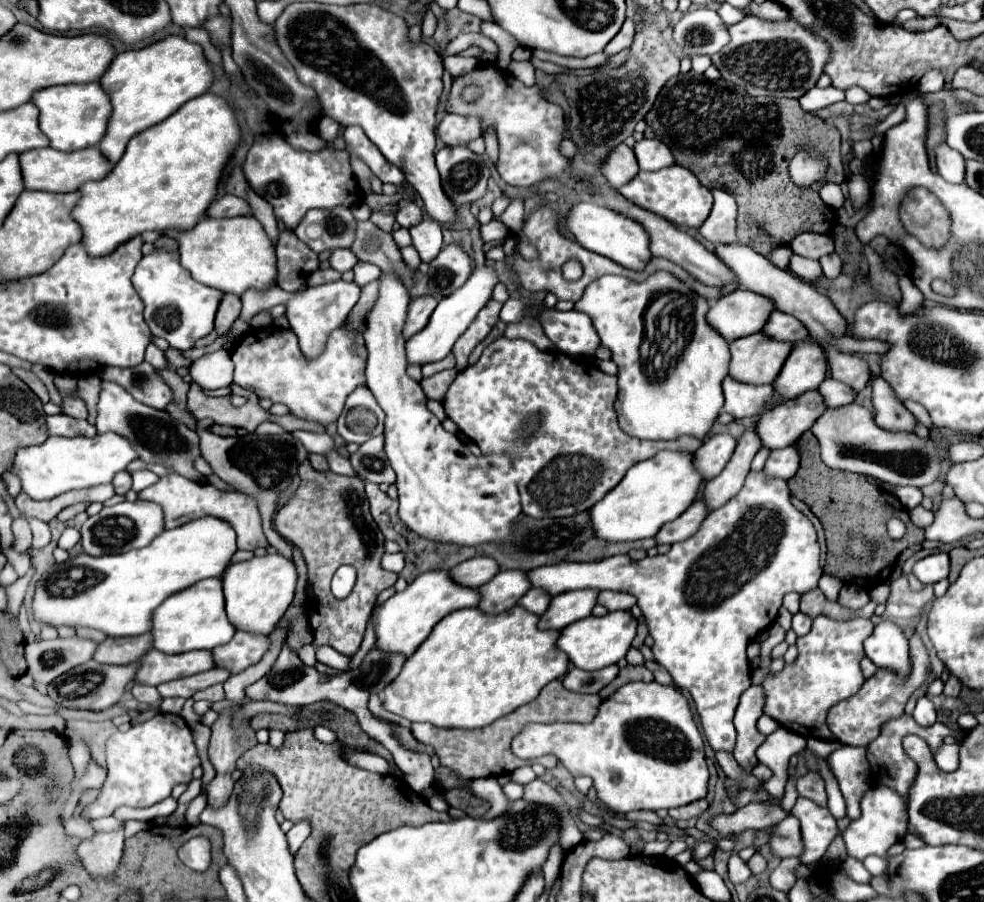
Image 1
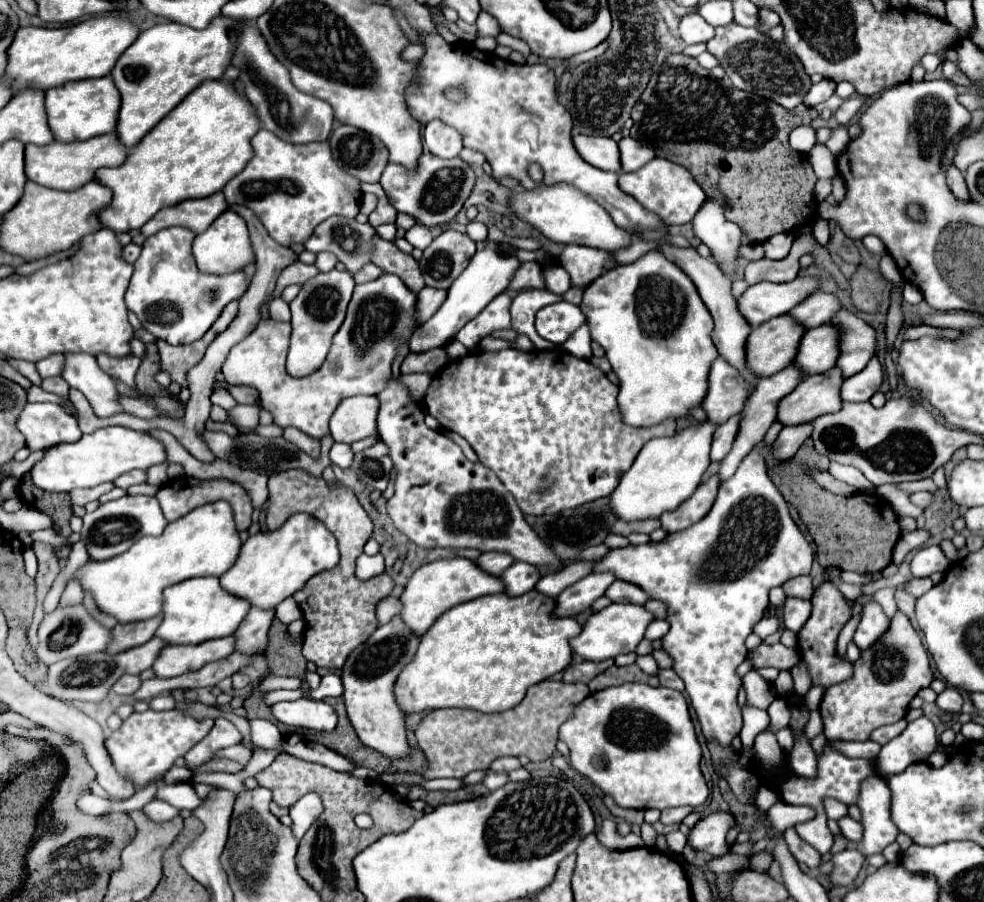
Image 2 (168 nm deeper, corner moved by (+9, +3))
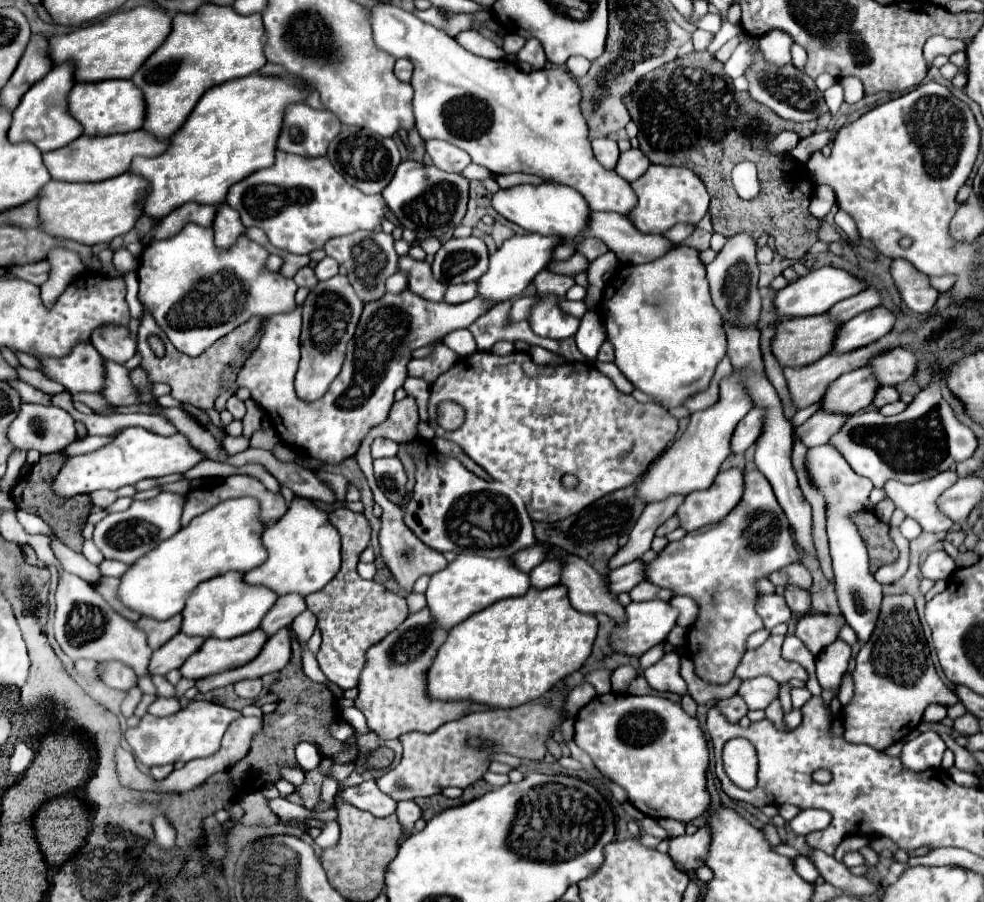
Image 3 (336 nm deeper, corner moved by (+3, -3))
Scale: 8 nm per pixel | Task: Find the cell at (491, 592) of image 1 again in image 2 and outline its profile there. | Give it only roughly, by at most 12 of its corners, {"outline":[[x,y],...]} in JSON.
{"outline":[[514,562],[502,576],[506,592],[520,596],[542,578],[538,568]]}

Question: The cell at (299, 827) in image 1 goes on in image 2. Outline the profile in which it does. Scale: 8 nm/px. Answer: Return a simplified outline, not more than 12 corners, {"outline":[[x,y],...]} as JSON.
{"outline":[[316,792],[292,808],[292,832],[300,840],[324,812]]}

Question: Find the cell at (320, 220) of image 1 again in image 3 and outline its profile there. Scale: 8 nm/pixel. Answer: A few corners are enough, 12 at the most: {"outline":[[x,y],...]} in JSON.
{"outline":[[392,234],[338,236],[324,252],[346,268],[362,302],[396,272]]}

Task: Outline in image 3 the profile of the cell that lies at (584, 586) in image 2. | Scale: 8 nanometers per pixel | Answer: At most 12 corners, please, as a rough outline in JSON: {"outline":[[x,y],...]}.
{"outline":[[634,560],[606,576],[610,594],[630,592],[644,580],[644,564]]}

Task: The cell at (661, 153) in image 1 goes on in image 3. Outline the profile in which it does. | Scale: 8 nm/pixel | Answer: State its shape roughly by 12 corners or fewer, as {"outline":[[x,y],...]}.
{"outline":[[638,148],[620,154],[614,170],[634,182],[648,170],[650,160]]}

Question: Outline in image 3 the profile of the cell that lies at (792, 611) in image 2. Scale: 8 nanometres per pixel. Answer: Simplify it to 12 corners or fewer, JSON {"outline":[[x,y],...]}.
{"outline":[[798,586],[784,592],[788,608],[800,616],[810,614],[810,592]]}

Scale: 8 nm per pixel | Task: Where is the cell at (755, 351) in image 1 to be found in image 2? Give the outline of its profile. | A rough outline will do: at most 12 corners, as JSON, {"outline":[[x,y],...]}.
{"outline":[[790,314],[748,336],[748,364],[760,376],[794,362],[806,328]]}

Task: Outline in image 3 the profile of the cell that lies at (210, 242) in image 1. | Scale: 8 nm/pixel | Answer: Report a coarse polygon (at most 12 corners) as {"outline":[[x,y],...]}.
{"outline":[[220,204],[214,218],[216,248],[232,248],[246,232],[234,208]]}

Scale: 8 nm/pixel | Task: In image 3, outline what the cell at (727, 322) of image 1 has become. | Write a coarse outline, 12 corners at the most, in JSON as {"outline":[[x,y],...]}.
{"outline":[[834,266],[778,290],[778,316],[816,316],[864,282]]}

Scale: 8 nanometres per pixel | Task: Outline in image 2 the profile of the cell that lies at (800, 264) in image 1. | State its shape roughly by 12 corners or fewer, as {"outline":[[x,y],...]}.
{"outline":[[792,232],[772,236],[762,244],[766,258],[782,260],[790,252]]}

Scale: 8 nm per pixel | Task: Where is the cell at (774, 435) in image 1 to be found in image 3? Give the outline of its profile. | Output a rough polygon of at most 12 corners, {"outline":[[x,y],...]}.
{"outline":[[870,368],[830,382],[824,412],[856,414],[872,404],[878,382]]}

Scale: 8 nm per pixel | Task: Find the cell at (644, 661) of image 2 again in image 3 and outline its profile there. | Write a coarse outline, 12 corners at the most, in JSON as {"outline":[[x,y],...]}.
{"outline":[[666,654],[644,670],[654,690],[686,694],[680,656]]}

